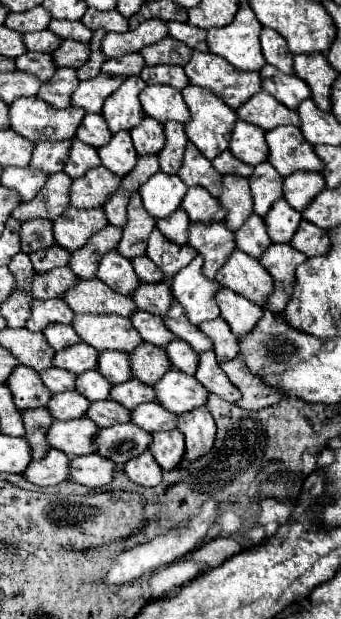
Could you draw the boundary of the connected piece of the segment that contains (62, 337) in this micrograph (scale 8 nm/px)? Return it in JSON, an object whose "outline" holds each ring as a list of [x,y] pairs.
{"outline":[[[49,325],[43,335],[47,337],[49,345],[55,349],[55,351],[61,351],[61,349],[67,349],[69,345],[75,345],[81,341],[81,337],[75,333],[75,329],[71,325]]]}

